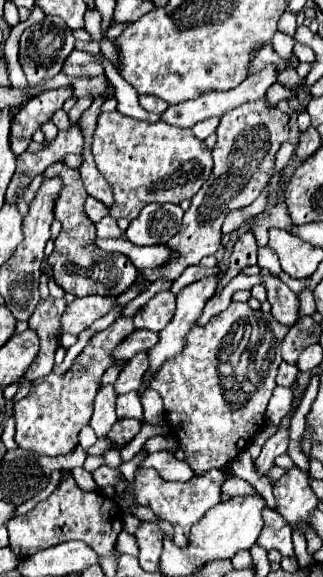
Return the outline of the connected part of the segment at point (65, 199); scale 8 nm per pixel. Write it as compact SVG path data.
M61 163L51 165L43 177L49 179L53 175L59 175L65 183L61 195L57 197L57 205L55 205L55 219L61 221L63 229L59 233L59 237L55 239L55 249L49 255L47 263L53 269L53 279L57 281L57 285L65 291L71 293L75 297L87 297L87 295L103 295L103 297L117 297L121 293L125 293L135 277L137 277L137 269L133 267L133 263L129 263L129 259L121 253L107 253L101 251L93 245L95 239L95 225L87 219L85 211L83 211L83 203L87 199L87 191L81 183L79 171L77 169L69 169Z

